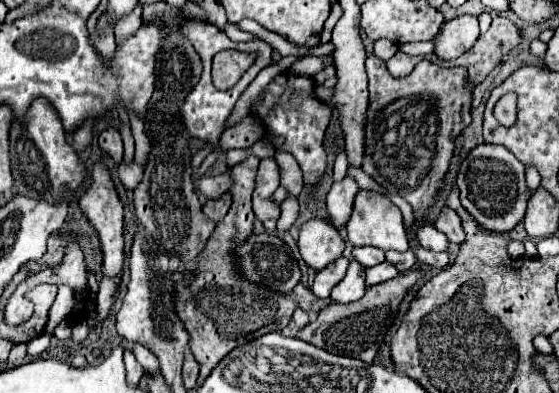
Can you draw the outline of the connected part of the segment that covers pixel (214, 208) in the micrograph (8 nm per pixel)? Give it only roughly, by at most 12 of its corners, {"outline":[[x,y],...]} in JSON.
{"outline":[[230,194],[208,200],[202,208],[206,218],[220,222],[232,200]]}

